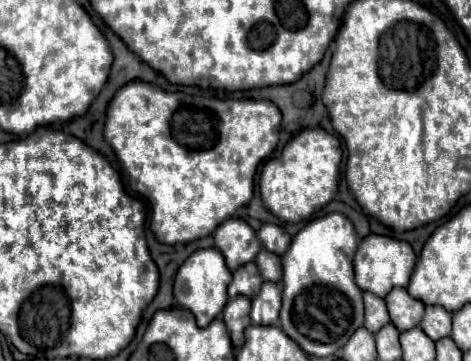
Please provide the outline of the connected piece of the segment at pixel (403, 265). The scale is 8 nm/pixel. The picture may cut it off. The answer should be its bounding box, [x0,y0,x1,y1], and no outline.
[355,234,417,298]

